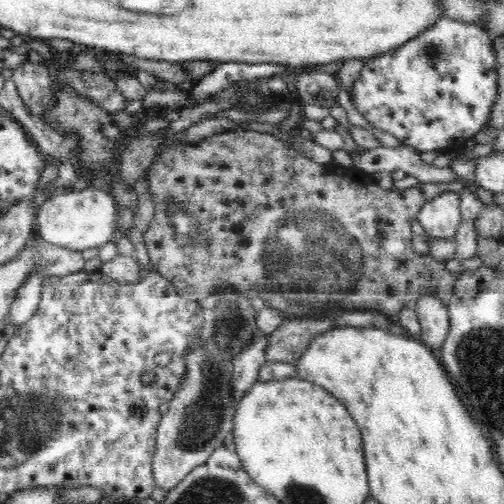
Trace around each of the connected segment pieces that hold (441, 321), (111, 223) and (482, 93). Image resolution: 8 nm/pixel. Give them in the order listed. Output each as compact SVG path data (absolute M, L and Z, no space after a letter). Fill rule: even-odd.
M434 295L421 297L413 306L421 326L419 339L424 345L430 347L432 353L440 360L439 348L447 337L448 326L451 325L449 312L440 298Z
M88 186L84 190L70 190L55 194L45 201L40 201L35 214L35 234L46 242L70 250L83 252L88 248L100 248L104 242L117 241L119 214L114 196Z
M444 15L444 18L440 18L438 22L432 24L432 26L430 26L426 32L422 32L420 36L408 40L406 44L398 46L398 48L392 50L392 52L384 52L384 54L376 56L376 58L370 58L368 62L365 62L364 68L360 71L360 76L358 76L358 78L354 80L354 84L352 84L352 90L350 90L351 102L354 108L356 108L374 128L392 134L392 136L398 138L400 144L404 146L408 145L420 154L422 153L426 156L431 151L439 152L445 148L461 149L462 147L470 145L472 136L480 132L489 119L489 110L492 109L498 96L497 64L494 41L490 40L486 30L481 29L480 26L475 26L475 24L459 22L458 20L447 18L446 15Z

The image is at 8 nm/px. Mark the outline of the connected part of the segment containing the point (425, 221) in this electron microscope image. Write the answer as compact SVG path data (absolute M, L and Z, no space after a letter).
M459 193L435 196L420 207L416 218L430 236L453 240L462 220Z

